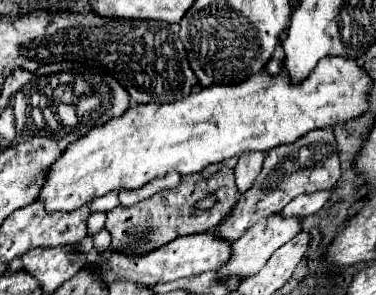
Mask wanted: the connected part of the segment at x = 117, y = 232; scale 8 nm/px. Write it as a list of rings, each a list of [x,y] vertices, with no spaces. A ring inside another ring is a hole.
[[[222,168],[216,176],[210,180],[202,178],[202,174],[188,174],[182,176],[180,186],[162,190],[130,208],[126,206],[116,206],[114,210],[106,212],[106,230],[112,234],[112,244],[110,248],[124,252],[124,254],[144,254],[154,248],[160,248],[168,244],[170,240],[186,234],[196,234],[196,232],[206,232],[214,228],[236,204],[236,184],[234,184],[234,170]],[[204,196],[216,196],[216,206],[208,212],[198,212],[194,210],[194,204],[202,200]]]

